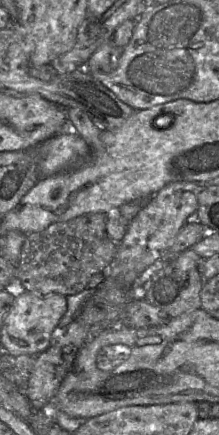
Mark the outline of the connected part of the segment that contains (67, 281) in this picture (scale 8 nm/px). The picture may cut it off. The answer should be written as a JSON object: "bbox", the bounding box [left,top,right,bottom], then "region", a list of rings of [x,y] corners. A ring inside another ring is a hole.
{"bbox":[17,213,117,296],"region":[[[88,213],[68,221],[53,223],[44,230],[26,236],[17,267],[17,282],[26,292],[69,296],[84,290],[89,279],[96,273],[107,270],[113,260],[117,244],[106,232],[106,213]]]}

